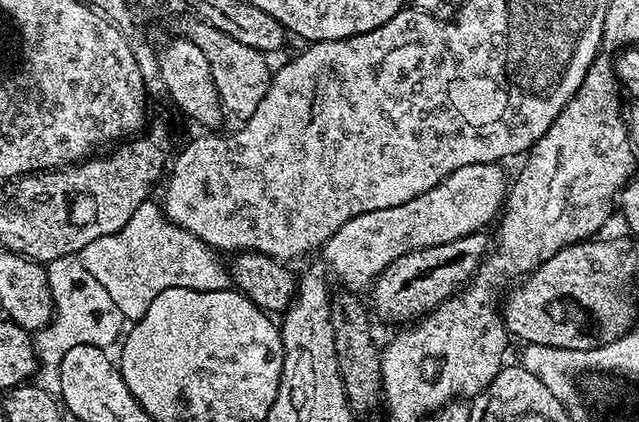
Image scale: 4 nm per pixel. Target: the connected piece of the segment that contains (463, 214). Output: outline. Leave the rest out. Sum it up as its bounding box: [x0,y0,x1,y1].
[322,163,510,294]

